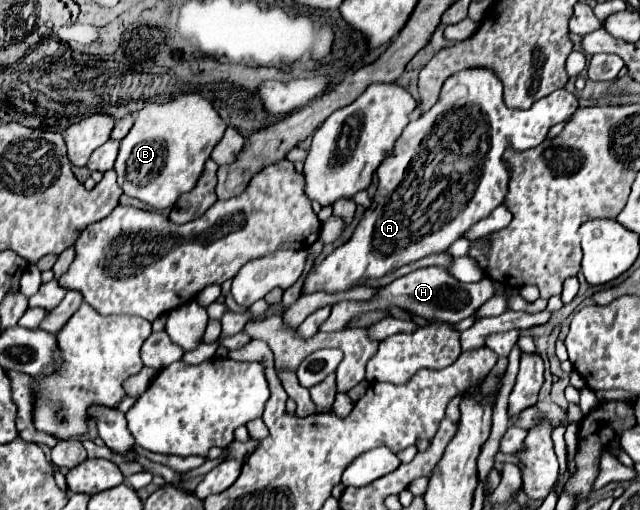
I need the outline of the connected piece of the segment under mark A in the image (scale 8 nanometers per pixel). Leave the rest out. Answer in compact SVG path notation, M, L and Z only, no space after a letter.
M465 68L463 72L457 72L455 76L449 76L449 78L445 80L443 88L441 88L441 94L439 94L437 104L435 104L429 112L425 112L417 122L409 122L409 124L407 124L407 128L403 130L403 134L401 134L399 140L395 142L393 152L387 154L385 160L383 160L383 164L377 168L377 178L379 178L377 192L375 192L375 196L373 196L371 206L363 212L363 216L361 216L361 220L359 220L359 224L357 224L357 228L355 228L351 240L345 242L343 246L335 248L329 256L325 256L323 260L317 260L317 262L311 266L311 270L307 272L307 276L305 276L305 280L303 280L303 290L301 290L301 294L349 290L349 288L355 288L355 286L359 284L359 280L363 280L363 278L381 278L381 276L385 276L385 274L389 274L389 272L393 272L393 270L397 270L397 268L401 268L401 266L405 266L405 264L417 262L417 260L421 260L421 258L425 258L425 256L429 256L429 254L447 252L447 248L449 248L455 240L463 238L465 232L467 232L473 224L477 224L481 218L487 218L499 204L503 204L503 200L505 200L505 196L507 196L507 184L509 184L509 178L511 178L511 170L509 170L507 162L503 160L503 152L505 152L507 148L513 148L515 152L523 152L523 150L529 150L529 148L539 146L539 144L545 140L549 128L555 126L555 124L559 124L559 122L563 122L563 120L567 120L567 116L571 116L571 114L577 110L577 106L579 106L579 100L577 100L571 92L567 92L567 90L555 90L553 94L541 98L541 100L535 104L535 108L529 108L529 110L511 110L511 108L507 108L505 102L503 102L501 80L499 80L499 76L495 76L495 72L491 72L491 68Z

